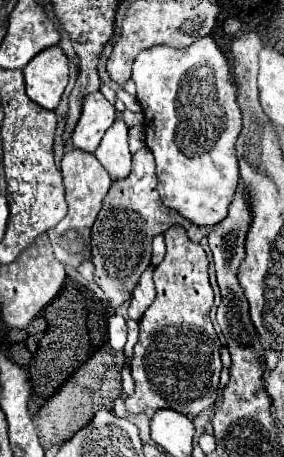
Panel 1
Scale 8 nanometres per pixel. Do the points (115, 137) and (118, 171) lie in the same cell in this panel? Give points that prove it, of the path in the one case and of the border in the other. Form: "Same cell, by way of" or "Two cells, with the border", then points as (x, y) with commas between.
Same cell, by way of (111, 154)

